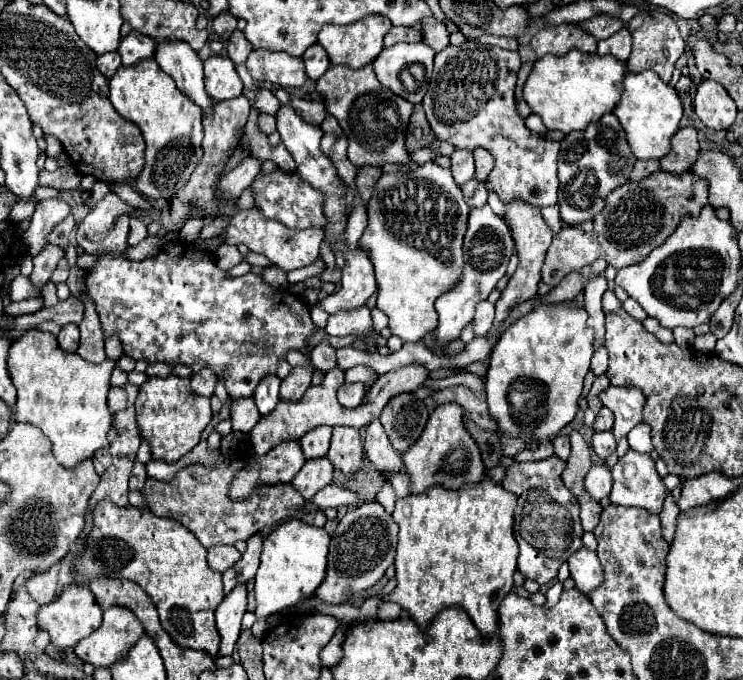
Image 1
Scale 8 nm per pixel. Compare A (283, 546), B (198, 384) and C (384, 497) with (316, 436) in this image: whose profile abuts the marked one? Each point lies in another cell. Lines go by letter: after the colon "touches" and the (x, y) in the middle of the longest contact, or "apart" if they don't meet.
A: apart
B: apart
C: apart

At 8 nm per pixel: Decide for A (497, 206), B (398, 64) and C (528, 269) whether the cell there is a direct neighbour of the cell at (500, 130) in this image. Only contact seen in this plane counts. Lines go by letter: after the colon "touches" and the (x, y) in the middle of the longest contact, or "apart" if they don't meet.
A: touches (493, 191)
B: touches (429, 77)
C: touches (524, 201)

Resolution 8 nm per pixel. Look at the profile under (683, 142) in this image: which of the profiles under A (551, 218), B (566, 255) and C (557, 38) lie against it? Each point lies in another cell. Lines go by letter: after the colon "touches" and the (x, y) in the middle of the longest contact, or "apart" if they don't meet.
A: apart
B: touches (672, 172)
C: apart

